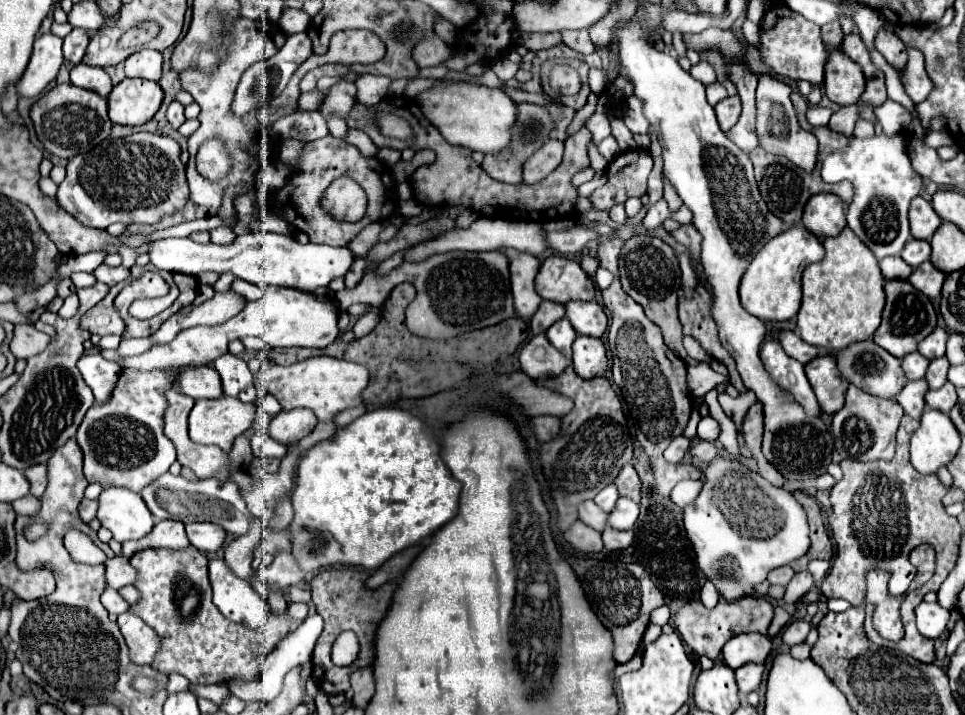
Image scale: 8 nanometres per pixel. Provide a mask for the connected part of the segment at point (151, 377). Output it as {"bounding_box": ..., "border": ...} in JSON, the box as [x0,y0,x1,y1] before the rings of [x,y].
{"bounding_box":[76,369,176,493],"border":[[[126,369],[120,373],[116,389],[106,405],[94,405],[90,413],[86,413],[82,425],[78,427],[76,441],[84,453],[84,475],[88,483],[100,483],[102,487],[126,487],[134,493],[140,493],[146,485],[156,481],[168,467],[176,461],[174,443],[164,437],[162,431],[162,413],[166,411],[166,377],[172,369],[158,371],[134,371]]]}

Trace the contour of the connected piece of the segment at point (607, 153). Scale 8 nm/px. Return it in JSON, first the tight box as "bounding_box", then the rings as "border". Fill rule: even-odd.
{"bounding_box":[596,137,620,161],"border":[[[606,137],[600,143],[596,143],[598,151],[609,161],[613,160],[620,152],[620,147],[614,137]]]}

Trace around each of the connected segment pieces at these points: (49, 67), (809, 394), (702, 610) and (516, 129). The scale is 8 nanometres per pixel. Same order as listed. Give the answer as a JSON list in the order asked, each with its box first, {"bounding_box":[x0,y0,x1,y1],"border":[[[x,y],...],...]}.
[{"bounding_box":[16,33,62,97],"border":[[[52,33],[38,37],[32,45],[28,67],[16,83],[18,93],[22,97],[40,95],[56,79],[62,61],[62,39]]]},{"bounding_box":[760,341,820,417],"border":[[[766,341],[760,349],[760,359],[770,377],[774,379],[774,383],[788,391],[796,399],[796,403],[804,407],[806,415],[810,417],[820,415],[820,405],[814,397],[814,391],[808,383],[802,363],[788,357],[778,341]]]},{"bounding_box":[674,597,774,661],"border":[[[744,597],[736,603],[726,603],[726,601],[718,601],[718,605],[714,609],[706,609],[700,601],[692,601],[692,603],[686,603],[676,619],[674,619],[674,625],[676,625],[676,631],[682,635],[682,639],[698,653],[698,655],[706,655],[708,659],[716,661],[718,655],[722,653],[722,647],[728,639],[732,639],[734,635],[740,635],[740,633],[766,633],[768,631],[768,625],[772,621],[772,615],[774,615],[774,607],[768,599],[764,597]]]},{"bounding_box":[482,103,554,183],"border":[[[516,103],[518,105],[518,117],[510,129],[510,145],[502,149],[500,153],[486,153],[482,161],[482,169],[490,173],[490,177],[506,183],[518,183],[522,181],[522,165],[528,157],[532,157],[548,139],[550,131],[554,129],[554,117],[546,111],[542,105],[532,105],[532,103]]]}]

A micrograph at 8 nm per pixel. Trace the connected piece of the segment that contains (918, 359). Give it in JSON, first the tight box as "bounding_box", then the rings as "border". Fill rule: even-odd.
{"bounding_box":[902,353,928,381],"border":[[[910,353],[910,355],[906,355],[904,359],[902,359],[902,369],[904,369],[904,373],[906,373],[906,377],[912,381],[912,379],[924,379],[924,375],[926,375],[926,369],[928,369],[928,359],[926,357],[922,357],[920,353]]]}

